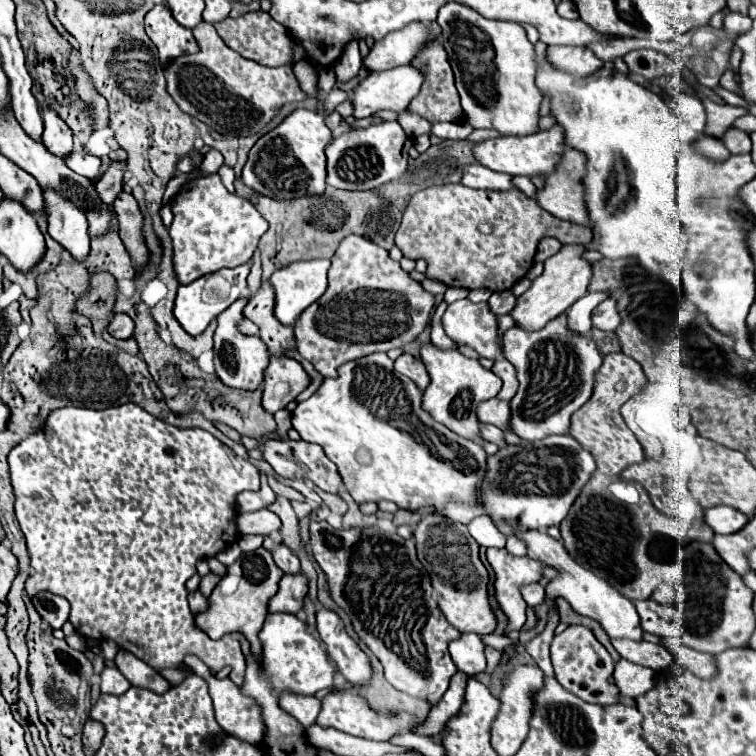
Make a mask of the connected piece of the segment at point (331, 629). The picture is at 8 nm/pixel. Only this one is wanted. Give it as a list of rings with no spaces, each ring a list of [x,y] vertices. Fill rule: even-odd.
[[[319,610],[317,632],[325,642],[329,658],[333,664],[337,664],[337,670],[343,674],[343,678],[355,688],[367,686],[373,676],[371,660],[347,634],[343,620],[333,610]]]

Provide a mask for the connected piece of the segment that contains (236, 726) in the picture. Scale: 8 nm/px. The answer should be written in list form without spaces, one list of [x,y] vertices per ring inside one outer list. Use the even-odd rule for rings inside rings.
[[[213,678],[209,682],[209,694],[215,706],[215,720],[225,732],[249,744],[261,742],[261,714],[253,706],[253,700],[239,692],[237,684],[229,678]]]

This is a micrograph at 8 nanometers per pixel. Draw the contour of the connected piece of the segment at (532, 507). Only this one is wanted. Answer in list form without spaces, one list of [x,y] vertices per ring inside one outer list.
[[[553,434],[553,436],[547,436],[543,440],[521,442],[519,446],[507,446],[507,448],[499,450],[497,454],[487,458],[487,476],[485,476],[485,482],[481,484],[481,496],[485,498],[485,502],[481,506],[465,506],[465,504],[451,502],[451,506],[447,506],[443,510],[443,514],[447,518],[451,518],[455,522],[463,522],[463,524],[469,524],[473,518],[477,518],[481,514],[487,514],[495,520],[495,524],[499,526],[499,530],[505,536],[513,534],[513,522],[517,522],[517,526],[525,526],[529,530],[533,530],[533,528],[545,530],[549,526],[557,526],[563,522],[571,504],[575,502],[577,494],[587,484],[587,480],[591,478],[593,472],[595,472],[593,454],[589,450],[585,450],[569,434]]]

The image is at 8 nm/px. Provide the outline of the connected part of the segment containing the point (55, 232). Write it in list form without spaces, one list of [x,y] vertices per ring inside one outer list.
[[[43,190],[43,194],[45,194],[45,212],[51,238],[57,240],[65,250],[69,250],[73,258],[85,260],[91,250],[89,248],[91,238],[85,226],[85,214],[81,214],[81,210],[77,210],[75,206],[69,206],[65,198],[49,194],[49,190]]]

